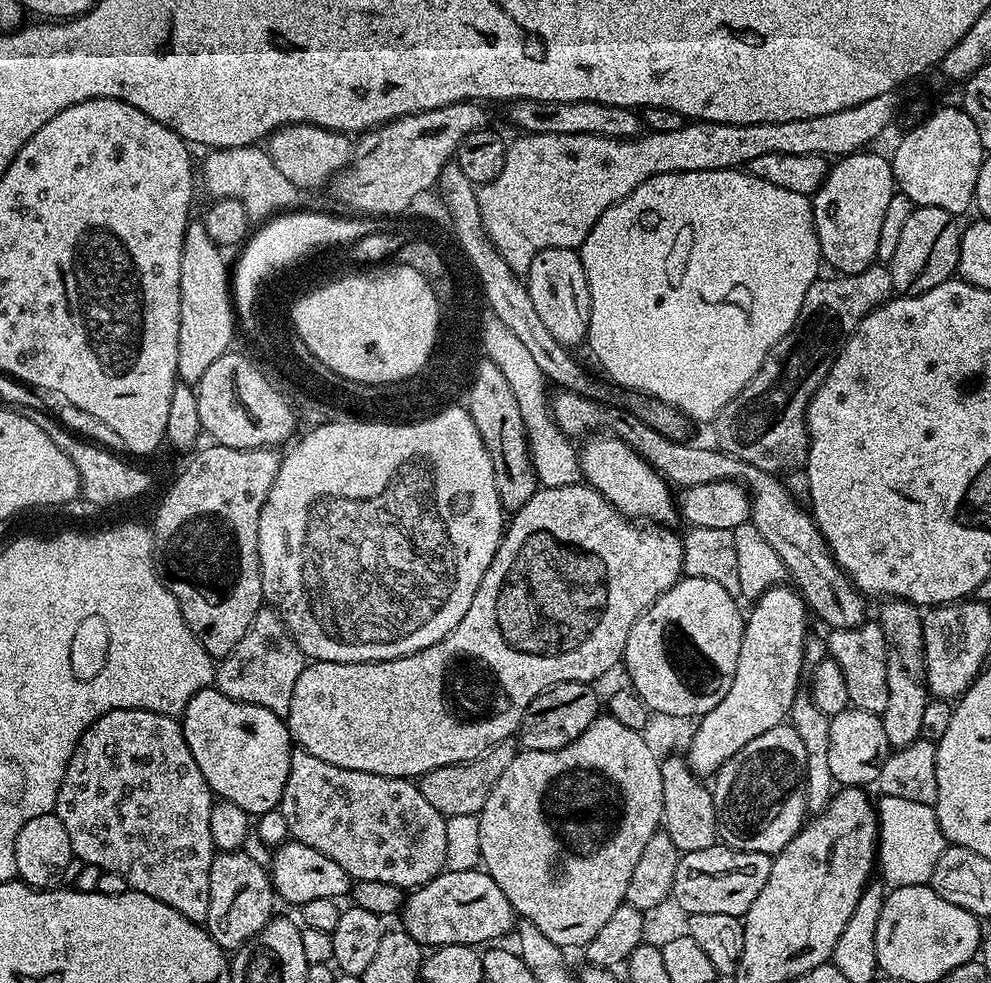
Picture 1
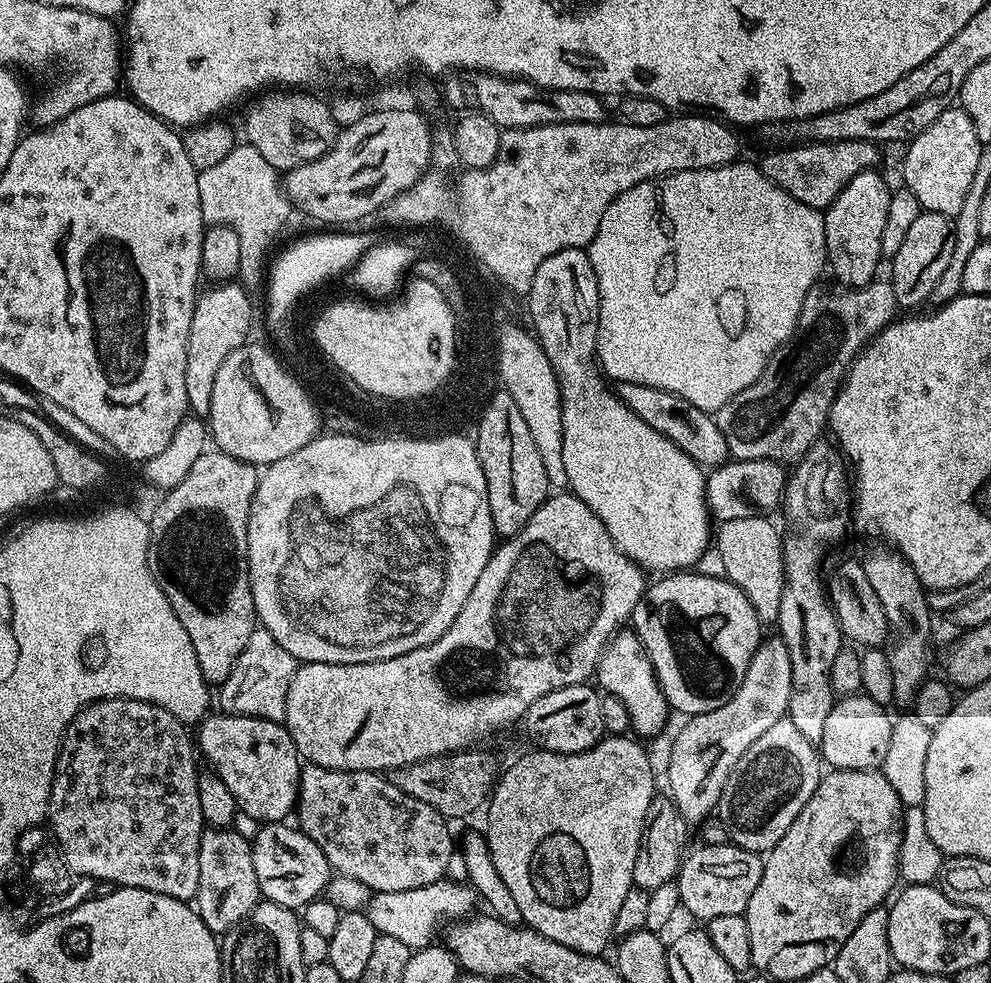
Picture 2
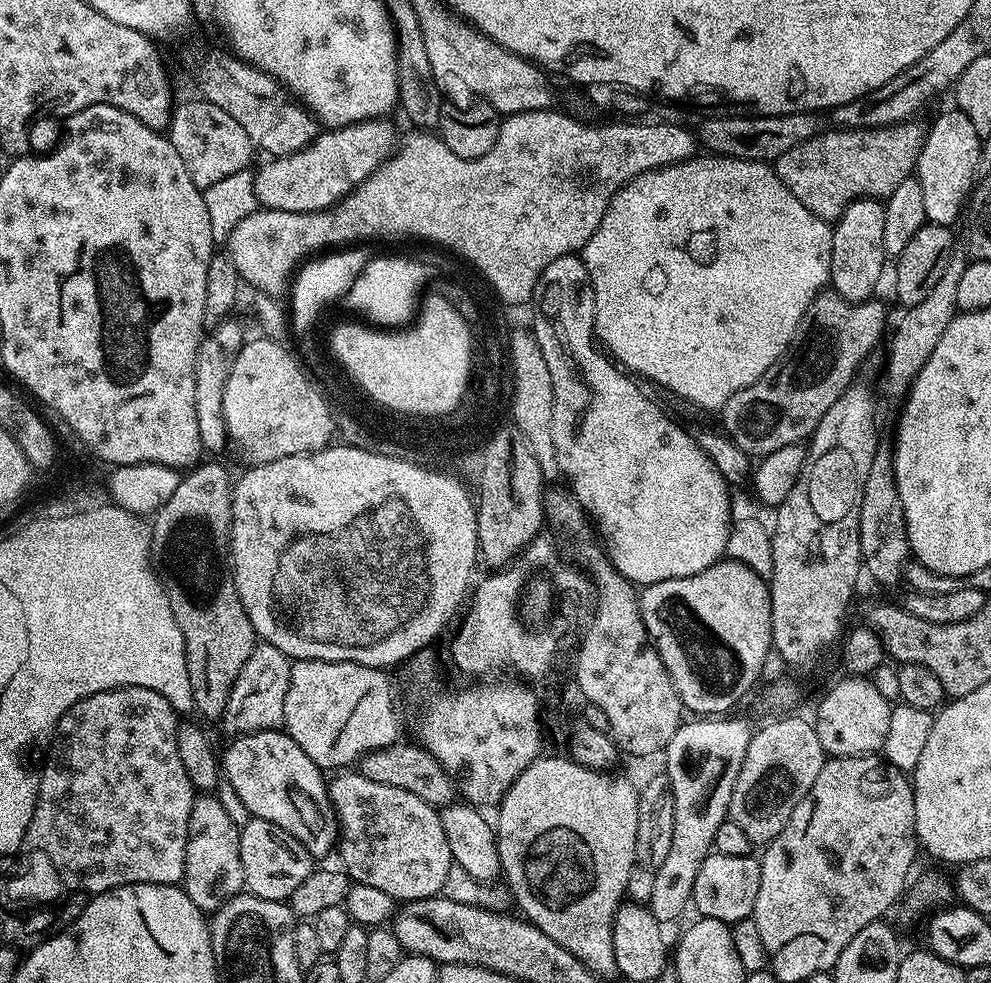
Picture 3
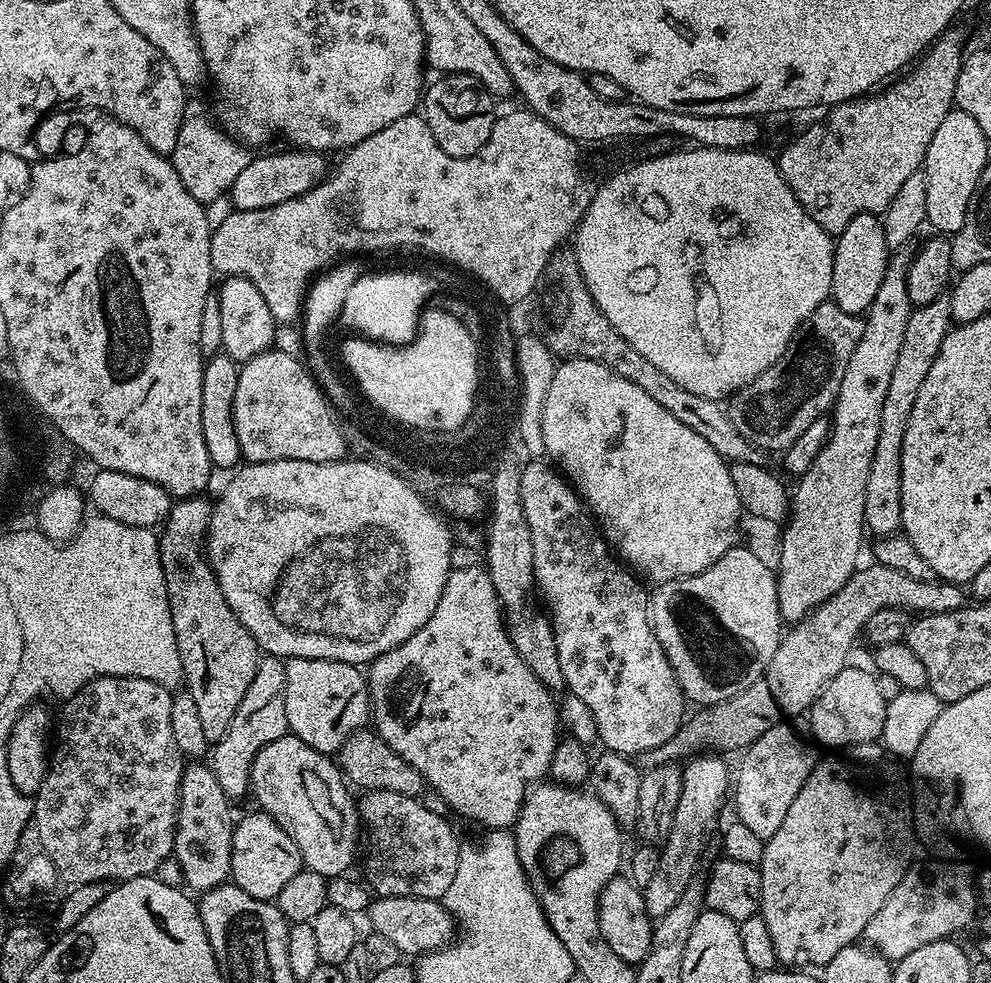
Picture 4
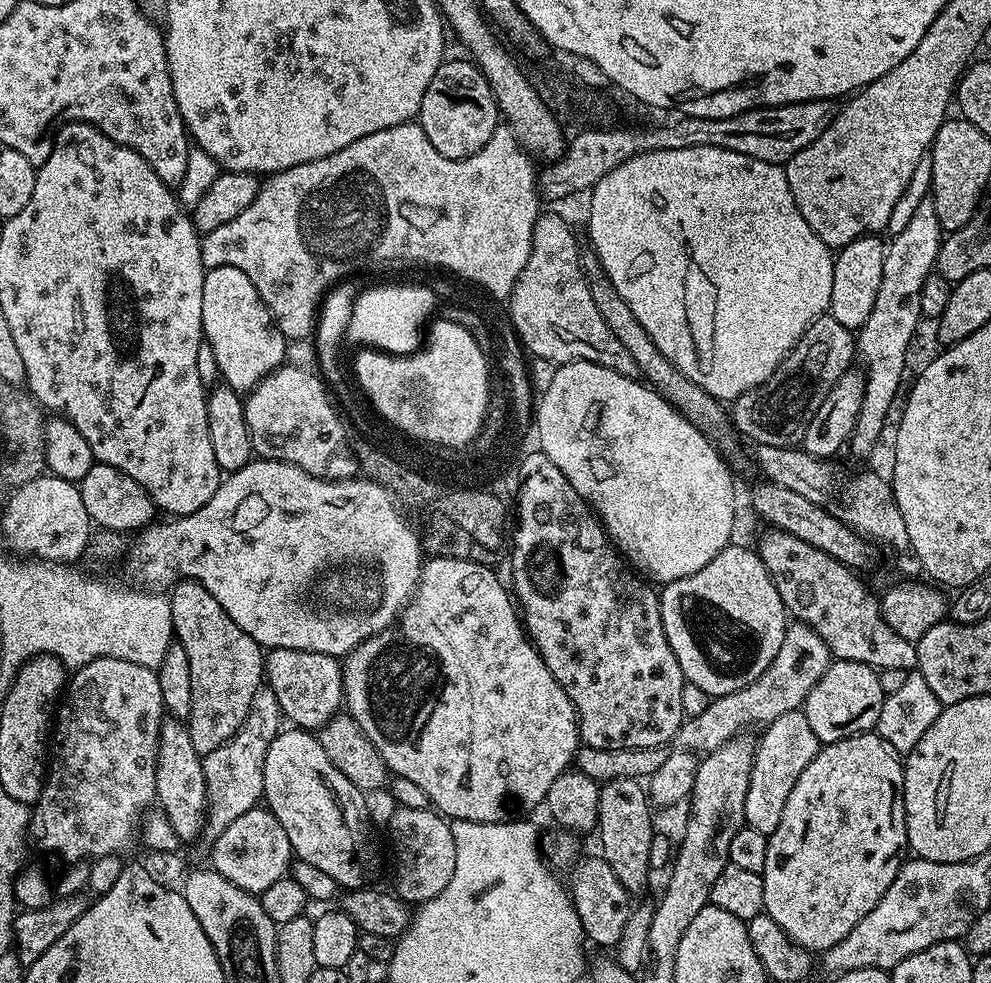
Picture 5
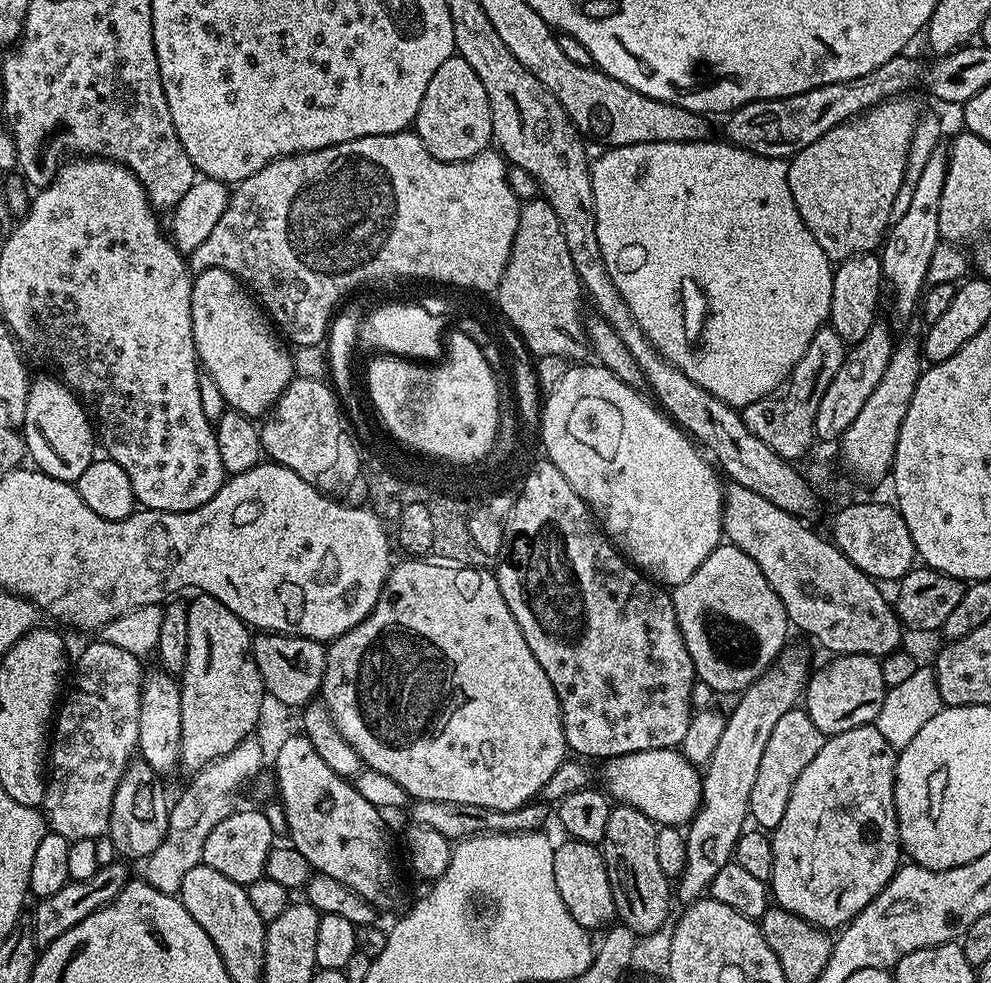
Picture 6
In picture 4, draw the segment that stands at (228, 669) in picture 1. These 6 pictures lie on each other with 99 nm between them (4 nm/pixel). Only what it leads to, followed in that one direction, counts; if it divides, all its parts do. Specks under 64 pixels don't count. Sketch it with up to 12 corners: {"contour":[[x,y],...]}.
{"contour":[[265,655],[210,748],[229,798],[248,796],[252,763],[289,735],[286,670]]}

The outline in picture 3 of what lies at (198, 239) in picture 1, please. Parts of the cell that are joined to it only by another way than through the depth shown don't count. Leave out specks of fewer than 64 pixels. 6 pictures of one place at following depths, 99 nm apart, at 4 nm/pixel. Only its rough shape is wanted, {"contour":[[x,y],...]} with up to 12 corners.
{"contour":[[233,318],[203,333],[194,414],[205,453],[229,447],[222,390],[246,343]]}

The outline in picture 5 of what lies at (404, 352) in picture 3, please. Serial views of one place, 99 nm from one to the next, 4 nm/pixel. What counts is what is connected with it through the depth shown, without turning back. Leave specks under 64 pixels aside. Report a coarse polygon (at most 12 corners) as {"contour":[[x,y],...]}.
{"contour":[[455,319],[422,350],[360,350],[376,405],[459,442],[486,406],[488,364]]}

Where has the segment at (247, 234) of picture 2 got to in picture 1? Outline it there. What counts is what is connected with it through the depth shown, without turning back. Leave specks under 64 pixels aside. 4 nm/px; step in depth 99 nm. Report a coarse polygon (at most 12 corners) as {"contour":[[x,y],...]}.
{"contour":[[263,147],[213,148],[209,197],[233,196],[249,221],[297,207],[301,189]]}

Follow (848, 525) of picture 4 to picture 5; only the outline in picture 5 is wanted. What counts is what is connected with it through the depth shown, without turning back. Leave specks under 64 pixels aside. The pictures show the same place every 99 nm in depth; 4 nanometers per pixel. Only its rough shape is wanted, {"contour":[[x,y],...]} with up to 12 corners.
{"contour":[[931,199],[887,241],[856,350],[850,452],[880,440],[942,239]]}

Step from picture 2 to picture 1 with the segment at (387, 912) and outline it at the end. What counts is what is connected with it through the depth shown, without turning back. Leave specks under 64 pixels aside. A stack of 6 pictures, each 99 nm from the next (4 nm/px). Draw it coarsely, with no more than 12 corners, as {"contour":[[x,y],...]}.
{"contour":[[439,872],[409,891],[421,946],[488,946],[518,919],[488,872]]}

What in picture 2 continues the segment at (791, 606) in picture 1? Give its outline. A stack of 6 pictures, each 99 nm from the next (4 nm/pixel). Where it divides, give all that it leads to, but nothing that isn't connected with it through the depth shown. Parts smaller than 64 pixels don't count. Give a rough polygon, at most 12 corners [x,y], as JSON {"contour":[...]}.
{"contour":[[761,639],[734,698],[691,717],[667,791],[686,825],[789,702],[790,654]]}

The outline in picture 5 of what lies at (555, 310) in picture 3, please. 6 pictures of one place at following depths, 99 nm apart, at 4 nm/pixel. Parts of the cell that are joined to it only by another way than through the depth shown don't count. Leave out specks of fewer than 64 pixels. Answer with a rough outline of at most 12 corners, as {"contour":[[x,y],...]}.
{"contour":[[562,364],[539,451],[637,573],[728,547],[733,469],[639,379]]}

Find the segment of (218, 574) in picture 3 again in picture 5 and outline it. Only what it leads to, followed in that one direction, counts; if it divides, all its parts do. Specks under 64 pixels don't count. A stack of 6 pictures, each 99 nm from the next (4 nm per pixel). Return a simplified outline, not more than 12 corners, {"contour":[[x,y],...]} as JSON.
{"contour":[[197,580],[170,589],[203,758],[250,714],[265,653]]}

